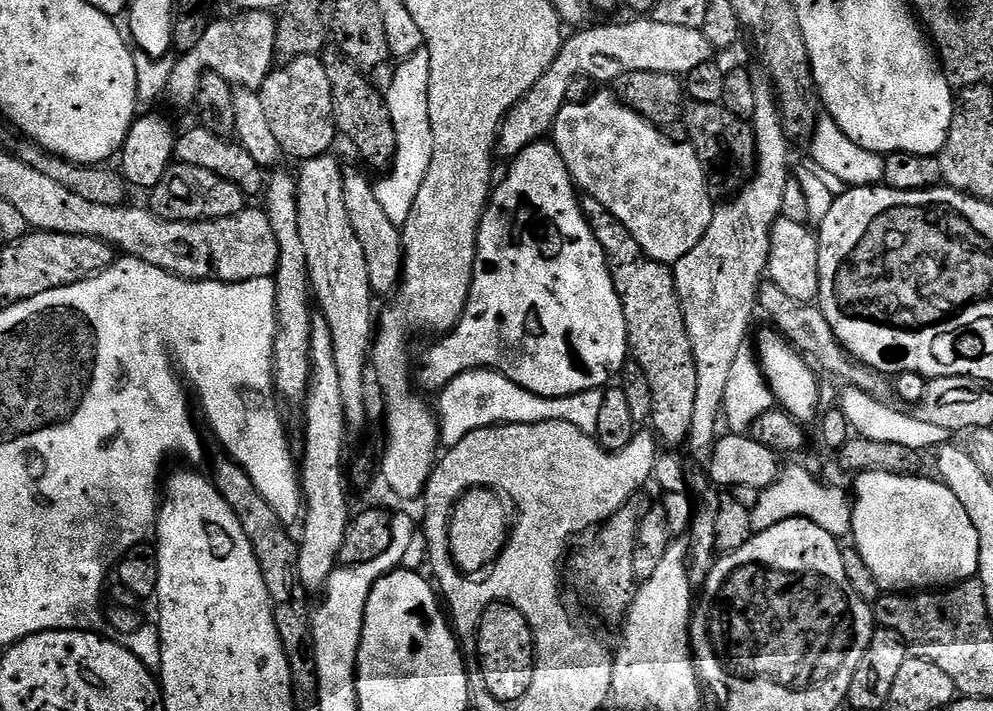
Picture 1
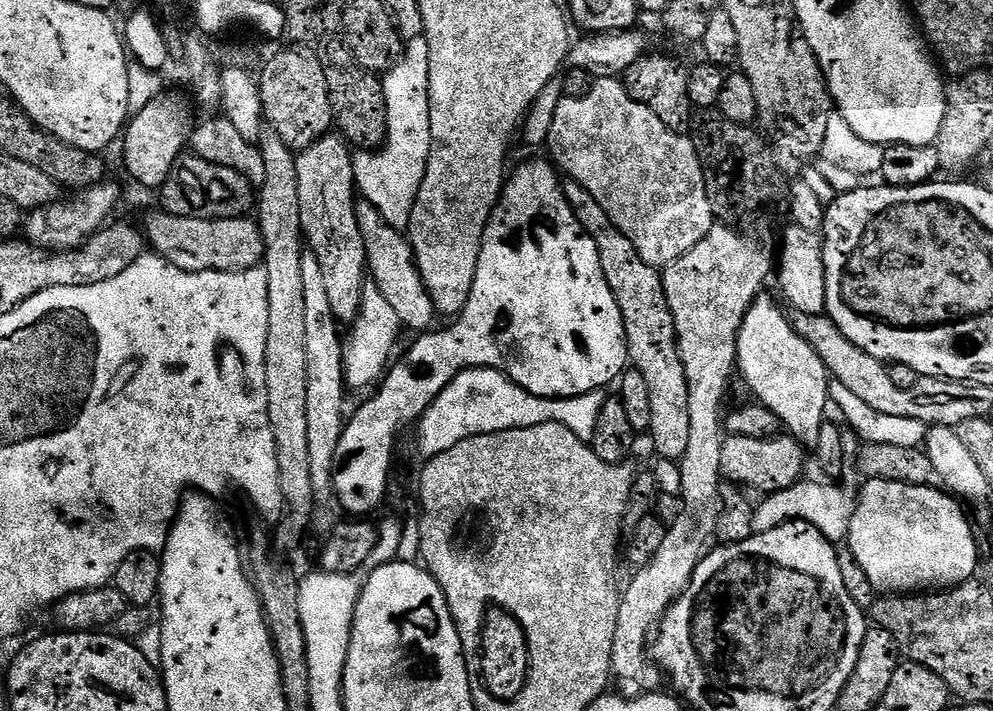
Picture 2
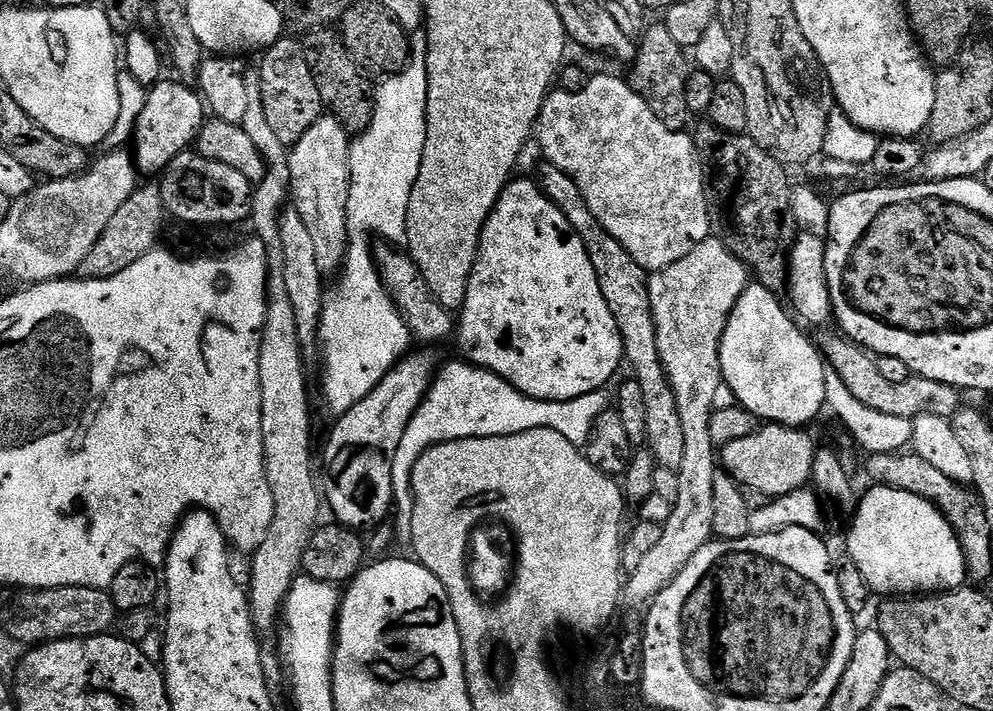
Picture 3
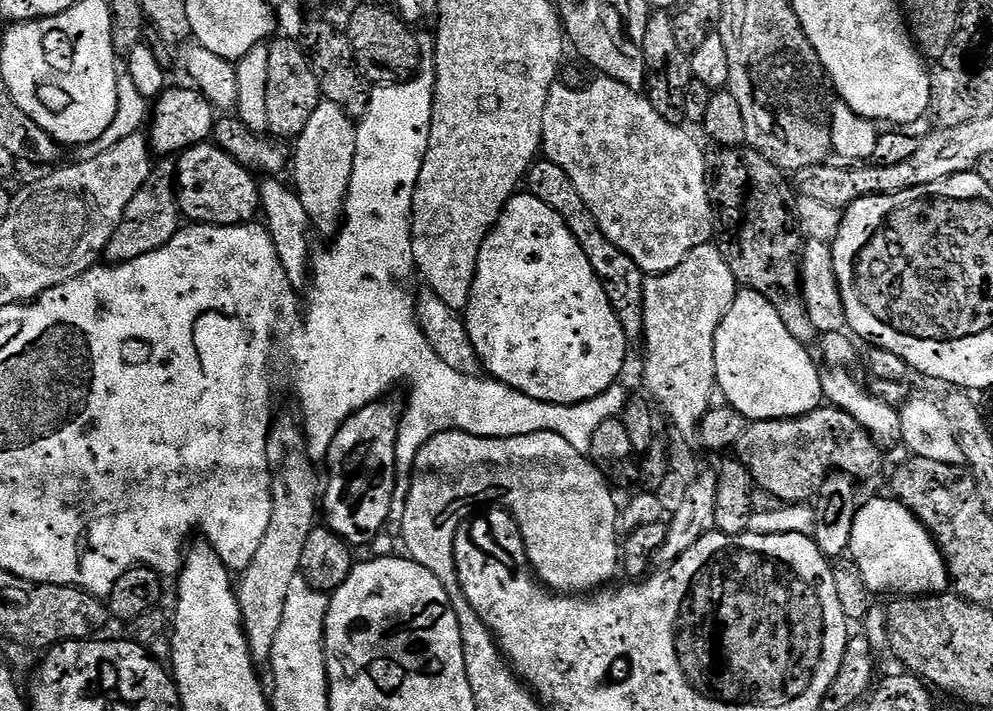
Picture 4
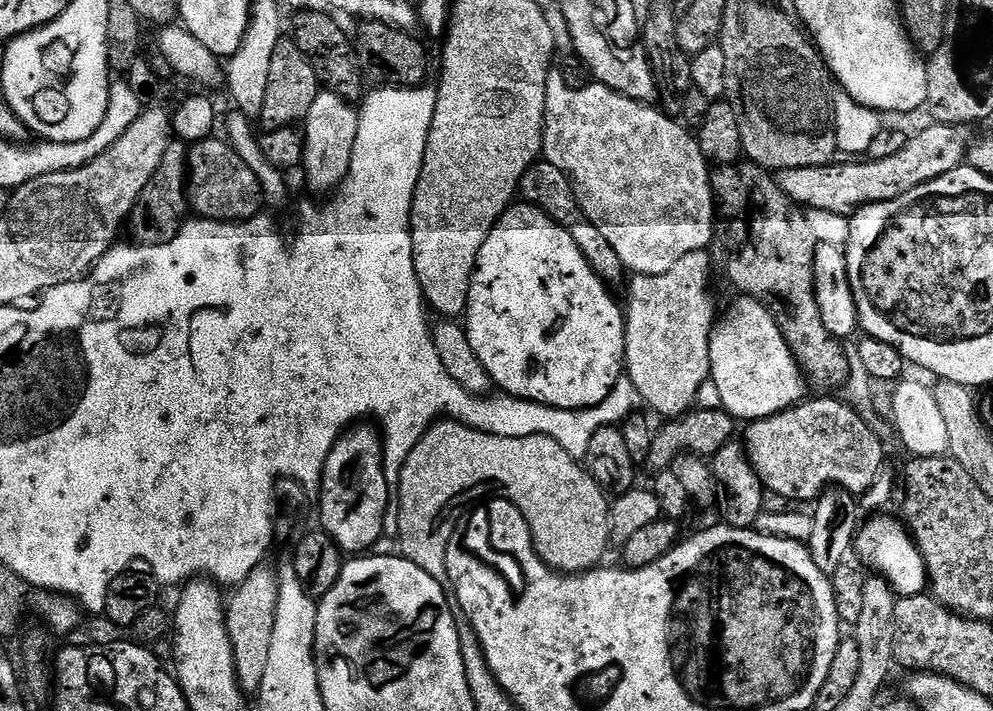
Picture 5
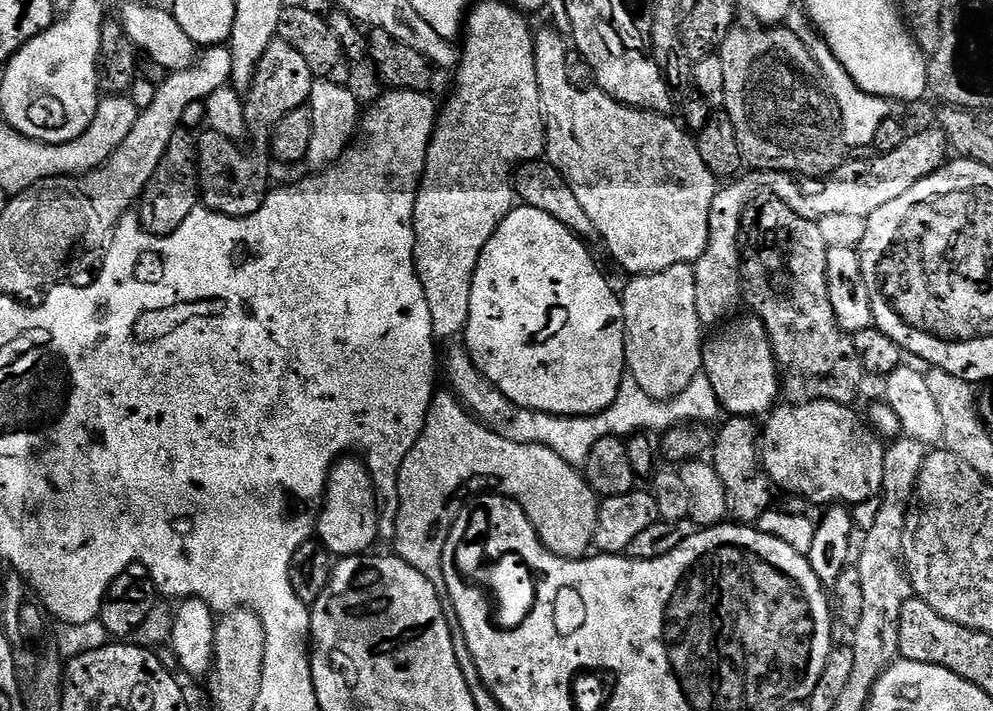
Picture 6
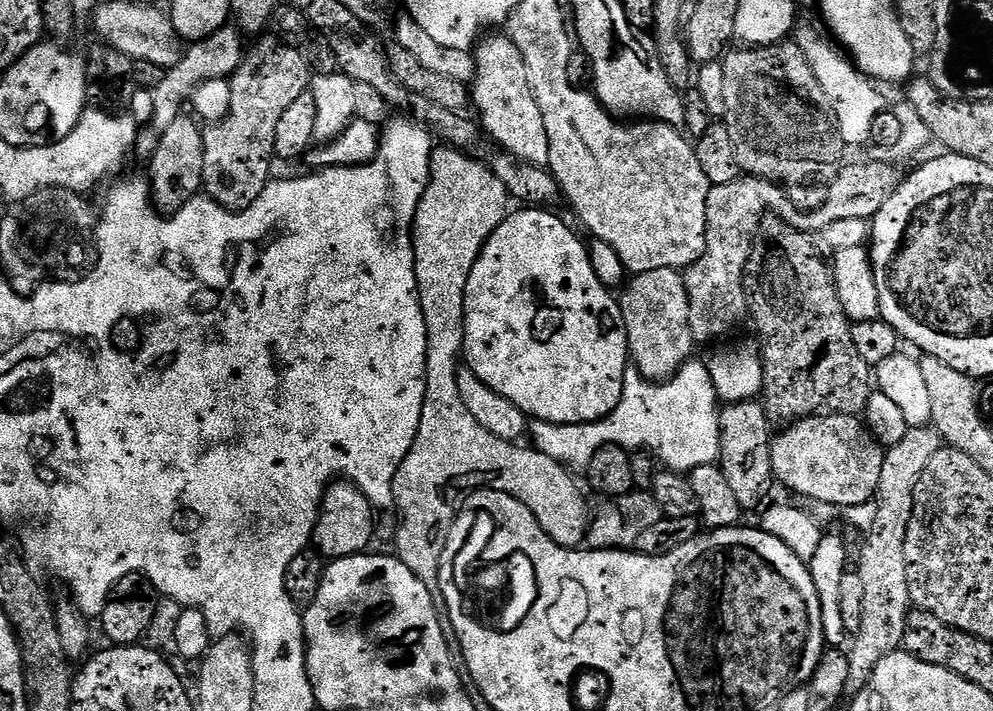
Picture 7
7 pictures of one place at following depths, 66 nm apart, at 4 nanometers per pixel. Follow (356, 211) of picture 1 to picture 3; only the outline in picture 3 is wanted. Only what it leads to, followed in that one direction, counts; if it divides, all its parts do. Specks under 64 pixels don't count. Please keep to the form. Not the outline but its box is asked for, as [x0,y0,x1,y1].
[375,242,454,344]

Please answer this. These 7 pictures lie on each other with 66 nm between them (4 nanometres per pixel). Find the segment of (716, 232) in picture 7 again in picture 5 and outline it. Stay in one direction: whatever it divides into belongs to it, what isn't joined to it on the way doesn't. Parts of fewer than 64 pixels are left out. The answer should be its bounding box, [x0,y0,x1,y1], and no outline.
[775,123,969,216]

